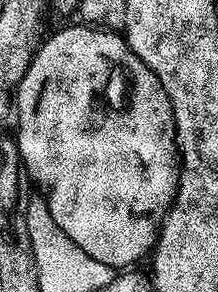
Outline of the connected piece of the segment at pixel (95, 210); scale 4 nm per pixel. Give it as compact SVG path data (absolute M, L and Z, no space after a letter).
M77 24L78 26L66 26L58 31L46 43L34 51L34 59L28 64L24 76L17 82L18 100L16 96L16 116L18 112L18 134L16 141L18 151L22 157L23 171L31 183L38 185L37 193L48 204L50 218L56 220L56 228L76 244L76 248L84 248L92 260L100 260L100 264L108 264L115 268L130 268L142 257L153 251L154 244L158 240L158 230L162 226L162 220L170 208L176 193L176 131L174 128L174 113L172 103L164 92L160 80L132 52L132 48L126 43L121 33L113 30L96 30L92 26Z

